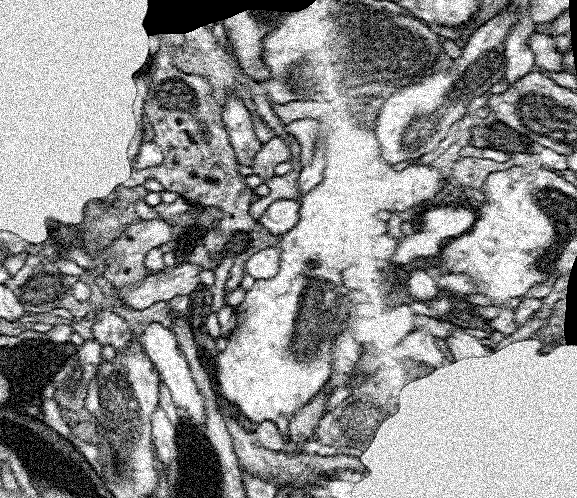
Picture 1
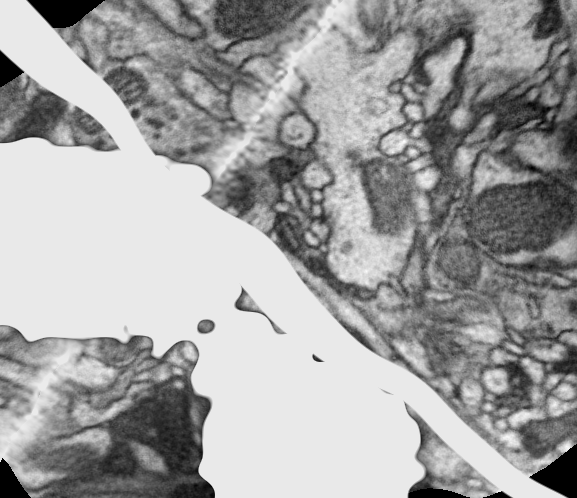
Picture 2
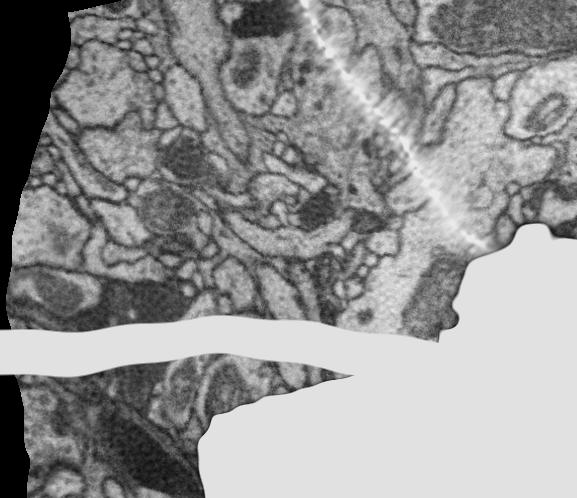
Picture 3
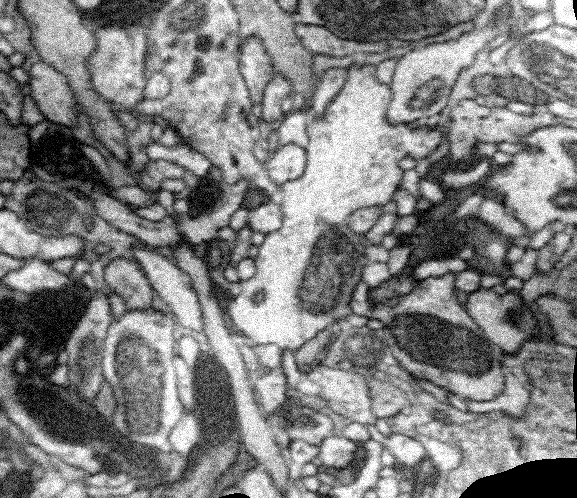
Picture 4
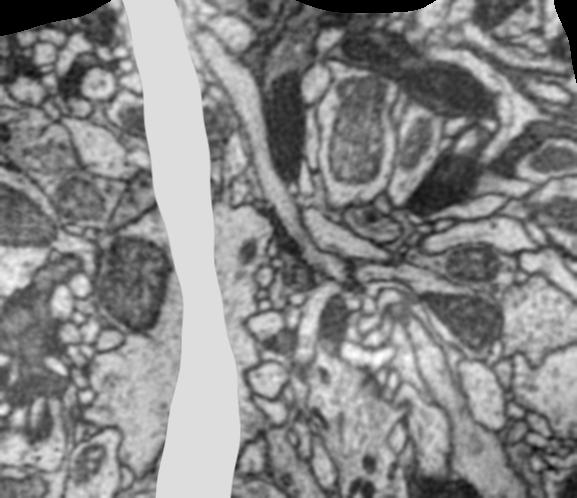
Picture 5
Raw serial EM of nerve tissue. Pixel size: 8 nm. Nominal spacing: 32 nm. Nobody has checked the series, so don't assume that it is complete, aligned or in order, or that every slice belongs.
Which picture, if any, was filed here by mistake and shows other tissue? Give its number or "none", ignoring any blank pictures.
none

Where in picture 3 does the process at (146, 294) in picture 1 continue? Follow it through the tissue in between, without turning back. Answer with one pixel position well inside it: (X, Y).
(305, 245)

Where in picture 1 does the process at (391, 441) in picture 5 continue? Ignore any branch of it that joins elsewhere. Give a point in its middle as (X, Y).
(151, 156)

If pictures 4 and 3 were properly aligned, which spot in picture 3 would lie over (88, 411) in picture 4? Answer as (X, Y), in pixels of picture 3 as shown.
(172, 454)

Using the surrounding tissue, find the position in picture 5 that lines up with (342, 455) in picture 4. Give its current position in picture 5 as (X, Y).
(94, 83)

